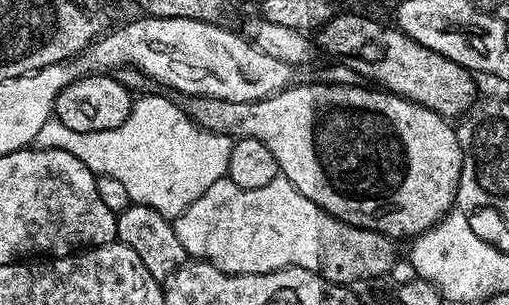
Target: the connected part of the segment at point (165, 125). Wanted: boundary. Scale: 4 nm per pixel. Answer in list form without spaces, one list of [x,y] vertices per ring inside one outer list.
[[[139,94],[131,102],[124,125],[116,125],[116,129],[80,133],[52,117],[40,133],[36,133],[34,143],[44,149],[64,149],[64,153],[72,153],[76,161],[84,161],[91,176],[103,175],[122,182],[131,203],[156,209],[156,213],[173,221],[208,185],[216,185],[216,181],[225,176],[235,140],[217,131],[205,131],[193,123],[181,106],[169,99],[169,94],[150,94]]]

